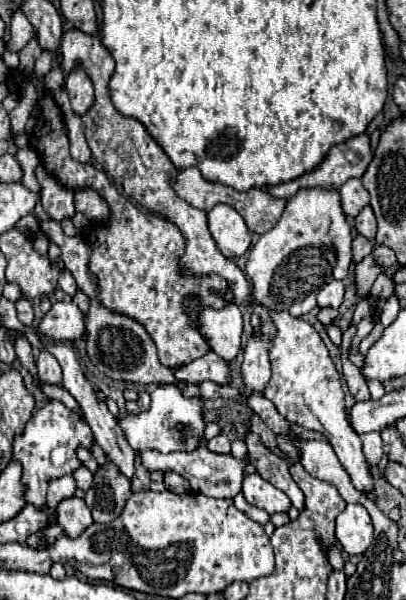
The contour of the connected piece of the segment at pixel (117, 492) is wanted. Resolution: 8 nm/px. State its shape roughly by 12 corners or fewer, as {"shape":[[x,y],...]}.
{"shape":[[105,457],[85,503],[97,523],[111,523],[131,497],[129,479]]}

